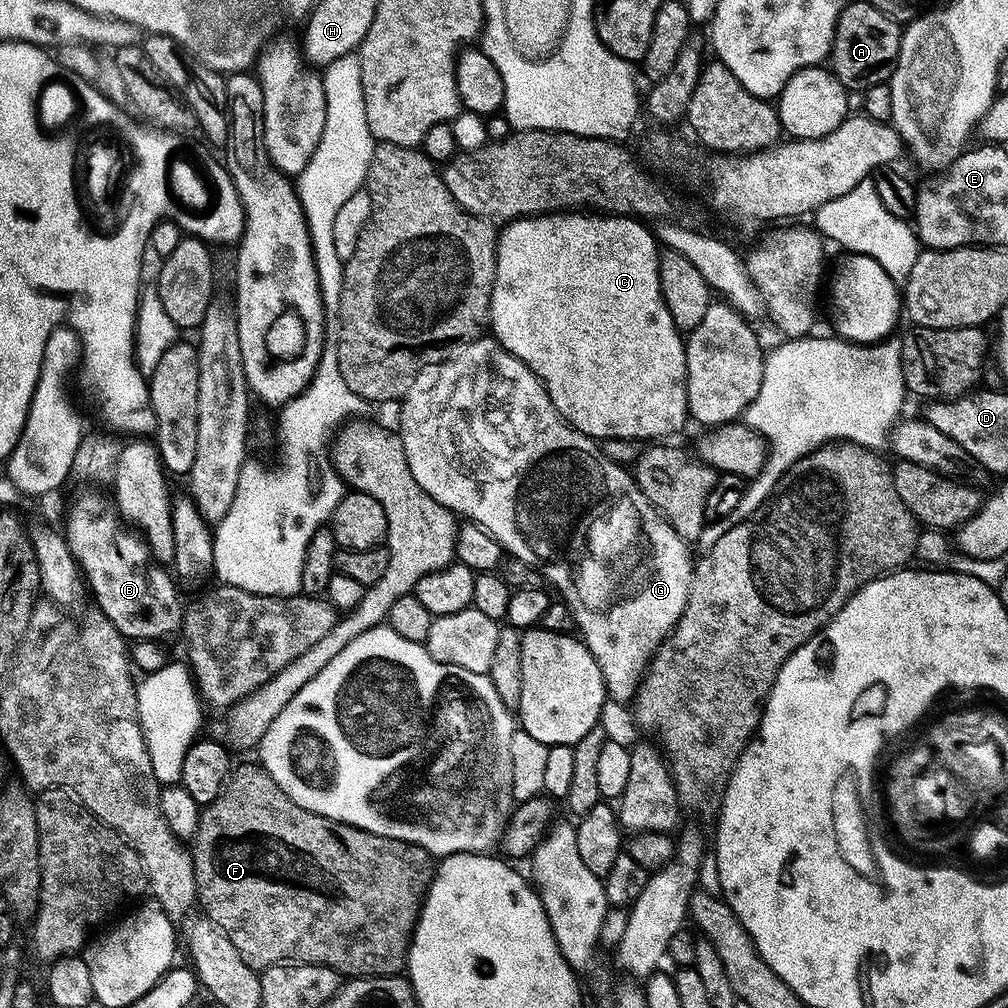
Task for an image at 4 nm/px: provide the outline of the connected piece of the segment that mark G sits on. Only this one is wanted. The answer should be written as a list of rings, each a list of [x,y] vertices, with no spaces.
[[[472,338],[461,343],[460,348],[440,368],[433,384],[425,388],[414,386],[404,397],[400,408],[400,425],[398,431],[402,438],[402,446],[406,450],[406,462],[410,466],[410,474],[414,474],[414,482],[434,498],[442,506],[446,506],[457,517],[465,521],[480,524],[494,537],[509,557],[521,559],[544,576],[544,583],[560,591],[559,599],[572,611],[579,639],[583,640],[590,654],[598,662],[598,670],[602,670],[604,690],[609,701],[631,701],[636,695],[644,673],[648,671],[648,661],[651,660],[660,643],[672,635],[672,627],[680,621],[682,610],[686,606],[688,587],[694,567],[694,556],[688,553],[689,545],[674,531],[667,520],[642,494],[636,484],[636,477],[627,467],[610,462],[606,454],[602,454],[599,443],[591,436],[582,434],[573,428],[560,411],[554,406],[550,394],[544,388],[544,381],[526,366],[514,354],[510,354],[494,338]]]

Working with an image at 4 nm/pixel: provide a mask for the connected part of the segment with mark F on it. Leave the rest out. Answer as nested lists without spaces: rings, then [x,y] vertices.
[[[253,762],[253,764],[237,763],[235,767],[233,767],[232,771],[228,773],[228,777],[226,778],[226,782],[222,786],[222,790],[218,794],[218,798],[214,798],[214,802],[203,805],[202,811],[200,813],[200,821],[198,822],[198,826],[196,827],[196,834],[190,841],[190,851],[192,853],[192,865],[194,866],[194,874],[196,875],[196,895],[198,897],[199,907],[204,907],[203,915],[207,917],[207,919],[214,921],[217,927],[222,930],[222,934],[226,934],[226,938],[230,938],[230,942],[234,946],[234,950],[238,950],[238,954],[242,954],[242,962],[246,962],[246,966],[250,966],[251,968],[255,968],[257,970],[273,968],[275,966],[274,961],[272,961],[274,954],[248,954],[248,946],[252,944],[252,940],[254,940],[254,938],[256,938],[256,940],[260,938],[260,936],[258,936],[258,930],[260,930],[260,908],[256,906],[256,902],[258,902],[258,898],[260,898],[260,888],[282,888],[282,880],[284,880],[284,878],[292,878],[292,876],[296,878],[298,874],[312,874],[314,886],[318,884],[318,888],[340,888],[340,892],[342,892],[342,902],[340,902],[340,920],[342,920],[342,914],[344,914],[346,926],[350,926],[350,928],[348,928],[348,930],[350,930],[350,956],[344,956],[344,958],[342,958],[342,956],[340,956],[340,958],[336,956],[336,960],[332,960],[332,962],[336,962],[336,964],[338,964],[338,972],[340,973],[341,977],[363,978],[366,976],[399,976],[405,971],[408,962],[408,947],[412,945],[412,935],[416,932],[416,919],[420,916],[420,908],[424,904],[424,898],[428,894],[428,888],[432,884],[432,877],[434,875],[434,858],[422,846],[411,844],[410,842],[391,840],[390,838],[386,837],[378,837],[377,834],[367,833],[366,830],[356,829],[352,825],[337,824],[332,820],[326,820],[321,816],[316,816],[314,813],[300,809],[294,804],[294,802],[290,800],[290,798],[284,796],[283,793],[280,792],[278,786],[274,782],[274,778],[270,778],[270,774],[259,763]]]

